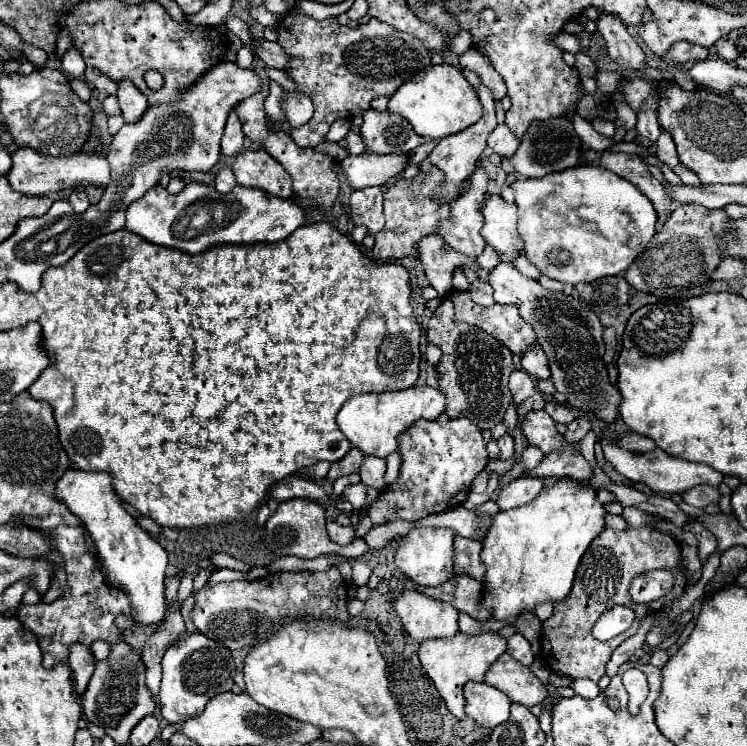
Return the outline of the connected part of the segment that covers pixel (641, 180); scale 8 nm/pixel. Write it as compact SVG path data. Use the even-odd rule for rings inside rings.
M604 152L600 164L612 172L616 172L618 176L626 178L628 182L632 182L646 198L650 198L650 202L654 204L654 210L658 212L658 220L666 222L666 218L672 212L670 206L670 198L666 194L666 190L662 188L662 184L650 174L648 164L642 162L636 156L630 154L616 154L616 152Z

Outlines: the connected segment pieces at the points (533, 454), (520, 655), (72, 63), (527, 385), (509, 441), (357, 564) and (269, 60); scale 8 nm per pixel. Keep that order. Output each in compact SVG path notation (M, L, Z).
M528 446L528 448L524 448L524 452L522 452L520 456L516 456L514 460L520 462L520 464L524 466L524 472L526 472L526 470L532 470L534 466L540 464L540 456L542 456L542 452L538 452L538 448Z
M514 634L514 636L508 638L508 654L514 656L524 666L530 666L532 660L534 660L534 654L532 654L532 648L530 648L528 640L520 634Z
M70 48L62 56L60 62L62 62L62 70L64 70L64 74L68 78L82 78L82 72L84 72L86 64L84 64L84 60L82 60L82 56L80 56L80 52L76 48Z
M522 370L512 372L510 382L508 382L508 388L510 388L510 392L512 392L512 400L514 400L516 408L518 408L526 398L530 398L530 396L536 392L534 380L532 380L526 372L522 372Z
M502 436L498 440L498 448L500 448L500 460L508 460L514 454L514 438L512 436Z
M354 560L352 562L352 580L358 584L358 586L364 586L368 584L368 566L360 560Z
M258 42L258 44L252 44L252 50L258 54L260 60L264 60L266 66L270 68L278 68L278 70L288 70L288 64L290 64L290 56L282 50L282 46L278 42Z

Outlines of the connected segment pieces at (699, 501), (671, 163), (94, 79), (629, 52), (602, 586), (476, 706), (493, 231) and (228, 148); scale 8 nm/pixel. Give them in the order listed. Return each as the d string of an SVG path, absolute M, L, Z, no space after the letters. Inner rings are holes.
M700 484L698 488L692 488L690 492L684 492L682 498L690 506L706 508L708 504L718 504L720 502L720 492L718 492L718 488L714 488L710 484Z
M662 132L656 146L658 146L658 152L656 152L658 160L674 170L680 162L678 162L678 154L676 154L676 146L672 142L672 136L668 132Z
M88 66L86 72L84 72L84 80L86 80L86 84L90 84L96 92L106 94L106 96L114 96L116 90L118 90L118 84L114 84L110 78L102 76L102 72L98 72L98 70L90 68L90 66Z
M602 12L596 20L598 32L604 36L606 40L606 48L610 58L620 64L626 70L640 70L646 68L646 56L642 46L636 42L636 38L632 38L626 30L626 26L620 22L620 18L616 18L614 14L606 14Z
M606 528L600 536L596 536L594 542L590 544L590 548L586 550L586 554L582 556L570 596L560 606L554 606L554 614L542 622L542 656L544 656L546 664L550 666L550 670L570 676L574 680L588 678L588 680L598 682L606 672L606 664L608 664L612 652L626 638L630 638L632 634L638 632L640 622L644 618L648 618L650 612L660 612L674 602L672 600L674 596L668 596L668 598L664 598L660 602L652 602L652 604L634 604L628 594L632 580L638 574L656 570L656 568L674 570L678 566L678 562L680 562L680 544L672 536L660 534L650 528L642 528L642 530ZM616 604L632 608L636 612L638 620L632 628L628 628L620 636L600 644L592 636L592 628L598 622L598 618Z
M468 682L464 688L466 714L476 720L478 726L496 728L510 716L512 700L498 688L486 682Z
M490 196L482 206L484 226L482 238L498 252L502 262L514 262L524 254L524 240L516 230L518 210L516 204L504 202L500 196Z
M230 112L224 136L222 136L222 154L224 156L236 156L244 148L244 132L240 128L240 120L234 112Z

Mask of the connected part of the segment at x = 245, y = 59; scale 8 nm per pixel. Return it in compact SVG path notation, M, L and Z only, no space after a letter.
M244 44L238 52L236 52L236 62L240 68L250 68L252 62L254 62L254 56L252 56L252 50L250 50L250 44Z

